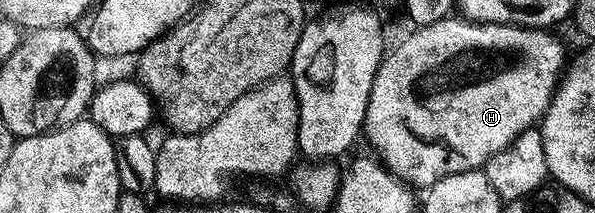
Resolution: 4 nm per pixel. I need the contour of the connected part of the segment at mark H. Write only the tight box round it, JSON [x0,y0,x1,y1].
[362,17,564,189]

